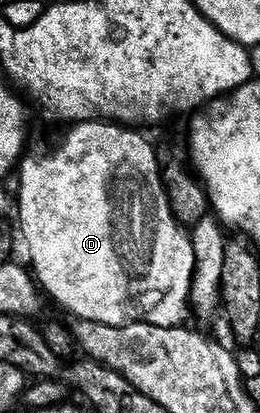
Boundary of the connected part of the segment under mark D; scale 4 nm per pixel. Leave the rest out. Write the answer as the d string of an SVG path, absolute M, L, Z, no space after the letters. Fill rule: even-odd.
M108 121L100 122L79 122L71 125L70 130L66 134L66 139L59 144L58 150L54 150L51 154L46 154L43 158L29 158L29 156L23 157L20 162L20 171L22 170L22 183L18 186L18 218L22 221L22 238L26 241L26 250L30 253L29 265L32 267L33 277L36 279L39 287L47 295L50 294L67 310L70 314L75 314L75 319L84 322L95 322L96 324L108 324L109 326L127 326L130 322L147 322L153 326L159 326L160 328L172 328L173 326L181 326L187 320L188 315L191 313L190 309L190 288L192 286L192 280L194 279L194 253L192 252L192 244L190 243L190 235L183 227L178 225L178 221L174 218L174 214L170 211L170 205L168 204L168 196L166 195L166 189L162 187L162 175L160 173L160 167L158 164L158 150L155 147L150 147L150 142L142 134L137 134L137 129L127 128L122 124L115 124Z

